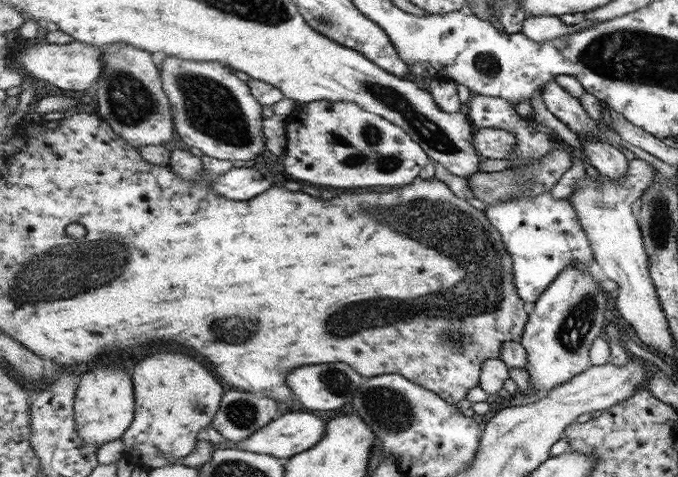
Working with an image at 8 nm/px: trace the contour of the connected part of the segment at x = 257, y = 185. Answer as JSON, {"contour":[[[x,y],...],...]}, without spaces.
{"contour":[[[234,167],[225,175],[214,176],[211,188],[230,200],[250,200],[272,188],[272,182],[254,167]]]}

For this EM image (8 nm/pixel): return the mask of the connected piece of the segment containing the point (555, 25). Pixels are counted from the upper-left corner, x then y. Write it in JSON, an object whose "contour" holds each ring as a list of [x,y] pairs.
{"contour":[[[528,16],[523,22],[521,33],[528,35],[534,42],[544,42],[561,38],[567,34],[574,34],[598,23],[599,20],[584,19],[581,23],[566,25],[557,16]]]}

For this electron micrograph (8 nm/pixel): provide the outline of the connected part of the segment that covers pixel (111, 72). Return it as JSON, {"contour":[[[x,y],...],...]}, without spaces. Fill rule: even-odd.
{"contour":[[[114,43],[105,48],[104,79],[98,90],[101,117],[138,150],[172,142],[177,132],[173,100],[166,93],[165,80],[152,53],[130,43]]]}

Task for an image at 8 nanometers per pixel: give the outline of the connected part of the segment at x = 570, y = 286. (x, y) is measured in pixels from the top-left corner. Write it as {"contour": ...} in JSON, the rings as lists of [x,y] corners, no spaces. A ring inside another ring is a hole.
{"contour":[[[576,265],[564,270],[531,310],[520,338],[528,354],[526,370],[531,376],[531,392],[523,392],[525,396],[540,394],[541,391],[546,394],[558,385],[572,381],[591,366],[588,348],[602,332],[606,320],[604,314],[612,293],[605,291],[590,272],[582,272]]]}

